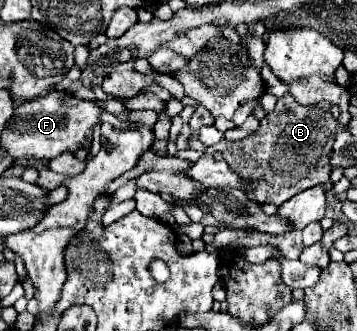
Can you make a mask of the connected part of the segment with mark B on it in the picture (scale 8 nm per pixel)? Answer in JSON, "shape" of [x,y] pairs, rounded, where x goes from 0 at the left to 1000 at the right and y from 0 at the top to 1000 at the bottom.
{"shape":[[[801,284],[779,296],[773,332],[728,369],[723,399],[667,429],[622,423],[605,447],[627,447],[622,465],[633,495],[672,532],[672,544],[695,544],[700,604],[728,610],[734,598],[762,598],[745,610],[784,622],[835,580],[919,550],[919,465],[930,459],[936,411],[941,363],[924,338],[891,338],[874,320],[840,320],[812,284]]]}

